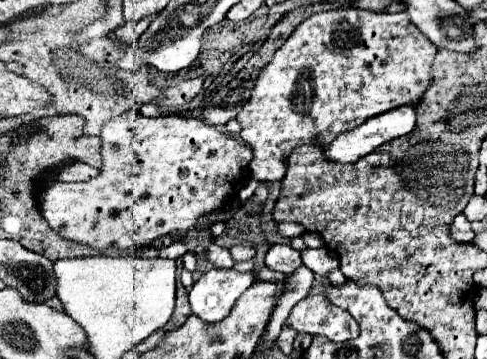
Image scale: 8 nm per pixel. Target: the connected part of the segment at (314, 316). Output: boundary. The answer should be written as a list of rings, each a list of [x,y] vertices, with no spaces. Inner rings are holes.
[[[312,293],[306,299],[298,301],[286,325],[294,327],[298,333],[324,335],[330,341],[348,341],[356,339],[360,327],[352,315],[340,307],[332,307],[324,295]]]

